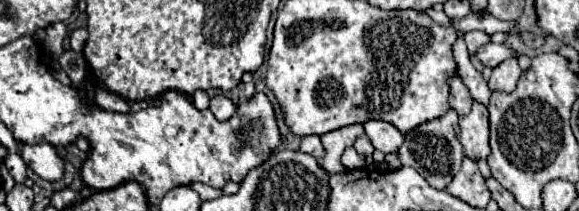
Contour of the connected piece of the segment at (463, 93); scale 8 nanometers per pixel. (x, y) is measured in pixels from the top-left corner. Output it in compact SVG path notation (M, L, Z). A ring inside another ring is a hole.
M453 76L449 80L449 86L451 86L451 94L449 94L449 104L451 108L459 114L459 116L465 116L467 112L471 112L471 104L473 104L473 98L469 94L469 90L465 88L465 84L461 82L459 76Z

